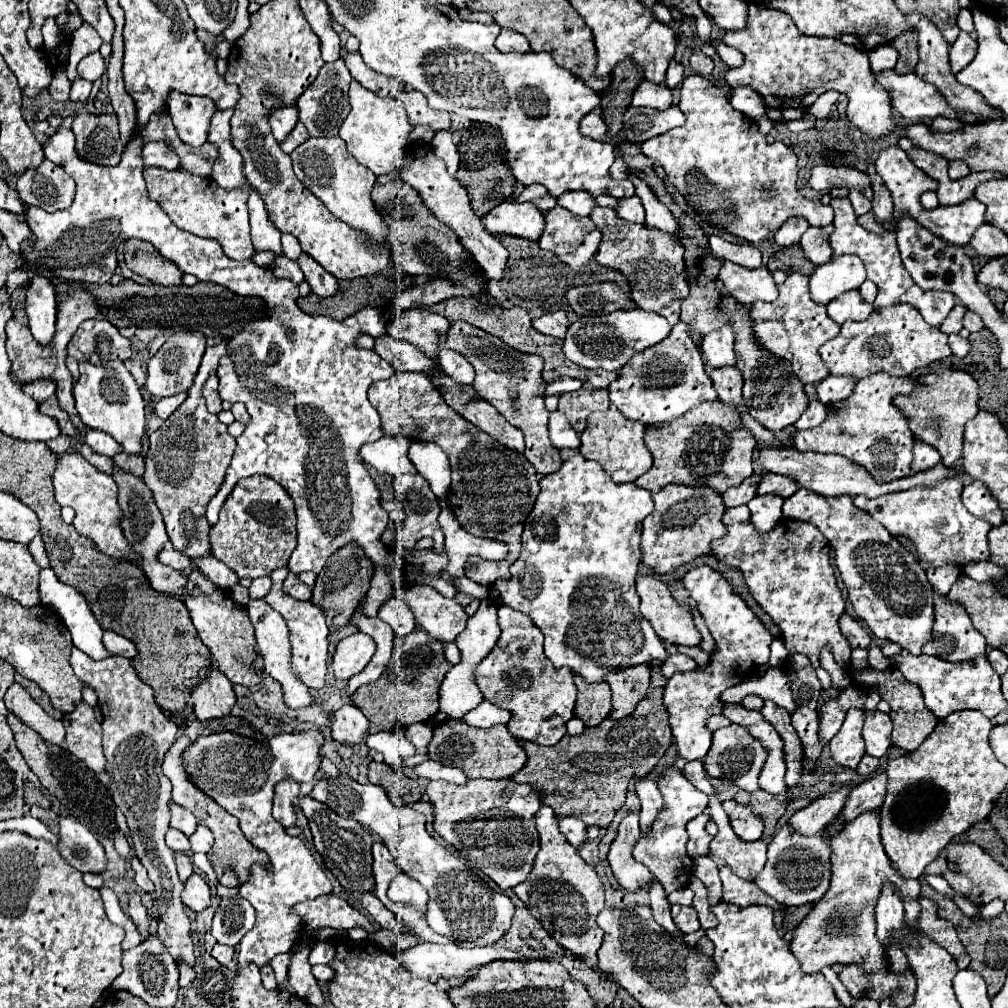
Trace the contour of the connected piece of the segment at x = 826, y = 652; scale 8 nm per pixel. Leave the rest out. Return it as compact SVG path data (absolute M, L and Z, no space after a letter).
M827 646L821 650L821 666L831 674L833 686L837 686L839 690L843 690L843 688L847 688L847 686L851 684L849 674L833 660L833 652L831 652L831 648L827 648Z

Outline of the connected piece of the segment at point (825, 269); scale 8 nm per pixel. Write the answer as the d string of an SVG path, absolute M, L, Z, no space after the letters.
M845 254L843 258L831 258L827 264L819 266L809 280L811 298L817 304L827 306L843 292L859 288L863 280L865 280L863 260L855 258L853 254Z

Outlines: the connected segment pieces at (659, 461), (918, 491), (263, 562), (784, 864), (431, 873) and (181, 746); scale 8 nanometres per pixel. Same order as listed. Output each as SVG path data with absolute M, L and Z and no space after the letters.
M715 400L691 408L687 414L667 424L649 426L645 444L653 456L653 466L635 484L649 492L659 492L667 484L711 486L717 492L739 486L739 482L753 474L753 450L757 448L755 438L747 434L739 414L739 406Z
M949 478L945 482L937 482L935 486L915 486L911 490L883 494L877 498L855 496L853 504L861 510L867 510L877 522L881 522L891 534L907 536L919 558L921 566L943 566L955 564L963 566L967 562L989 560L987 534L993 528L987 520L973 516L961 502L963 482L961 478Z
M249 476L235 484L227 496L219 522L211 528L211 554L233 568L239 578L269 576L273 570L287 566L297 546L295 508L291 496L269 476Z
M787 822L781 824L773 840L769 842L767 864L755 878L755 884L761 892L775 898L785 906L803 906L817 902L831 882L831 838L821 832L815 836L803 836L797 830L791 830Z
M343 776L315 782L309 796L327 804L339 816L361 822L389 846L397 866L425 886L429 894L427 922L431 930L455 938L461 946L495 944L509 930L515 912L513 902L485 874L467 868L467 864L453 856L451 850L441 846L427 832L423 814L411 810L409 806L395 806L381 786L359 784Z
M187 736L177 738L177 742L175 742L175 744L169 748L169 752L165 754L163 772L165 772L165 776L167 776L167 778L171 780L171 784L173 784L173 802L179 804L179 806L183 806L183 808L187 808L187 810L191 810L191 812L195 814L195 818L199 820L199 824L205 824L205 826L213 832L215 844L213 844L213 848L207 852L207 858L209 858L209 862L211 862L211 866L213 866L213 870L215 870L215 874L217 874L219 884L221 884L221 886L227 886L227 888L237 888L237 886L241 886L241 884L249 878L249 868L251 868L253 864L259 862L259 864L267 866L267 856L265 856L263 852L259 852L259 850L243 836L243 832L241 832L239 822L237 822L235 816L231 816L231 814L229 814L227 810L223 810L221 806L215 806L215 802L213 802L209 796L205 796L201 790L197 790L197 788L189 782L187 772L183 770L183 760L181 760L181 754L183 754L183 750L185 750L189 744L191 744L191 740L189 740Z

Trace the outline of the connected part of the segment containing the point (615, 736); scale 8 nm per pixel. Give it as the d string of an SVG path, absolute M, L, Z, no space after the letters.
M663 686L653 688L631 716L623 720L605 718L599 726L585 728L579 736L563 736L555 746L525 742L527 764L513 780L535 786L543 794L543 804L551 806L557 818L577 816L587 826L607 828L615 812L625 804L629 782L649 774L671 746L673 734L663 706L663 690Z

